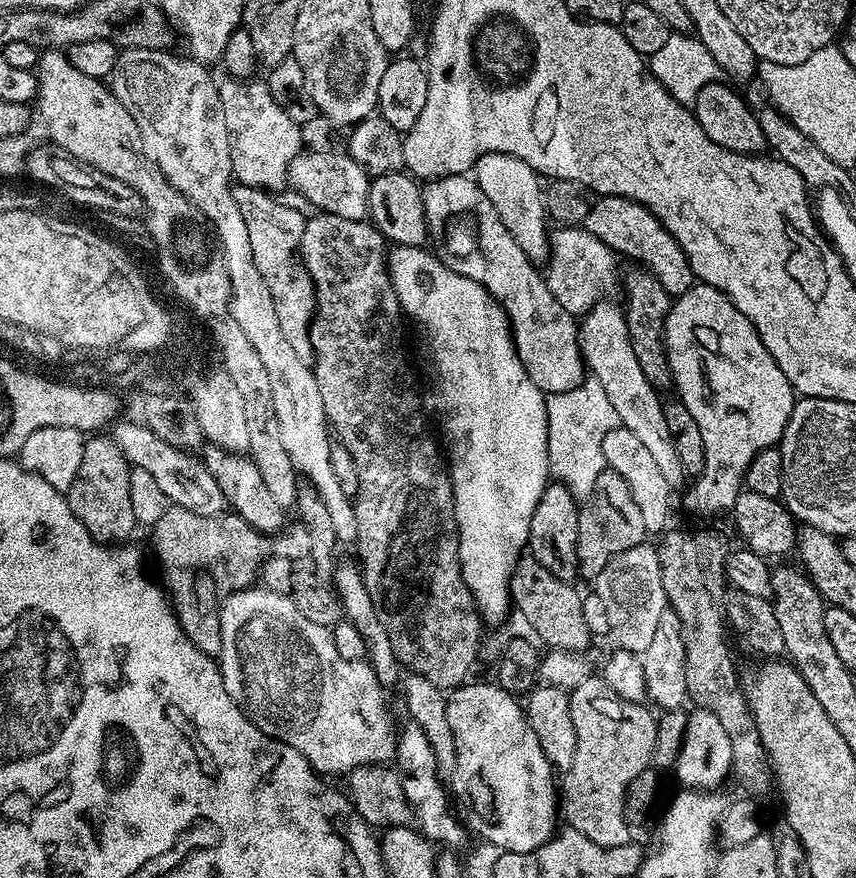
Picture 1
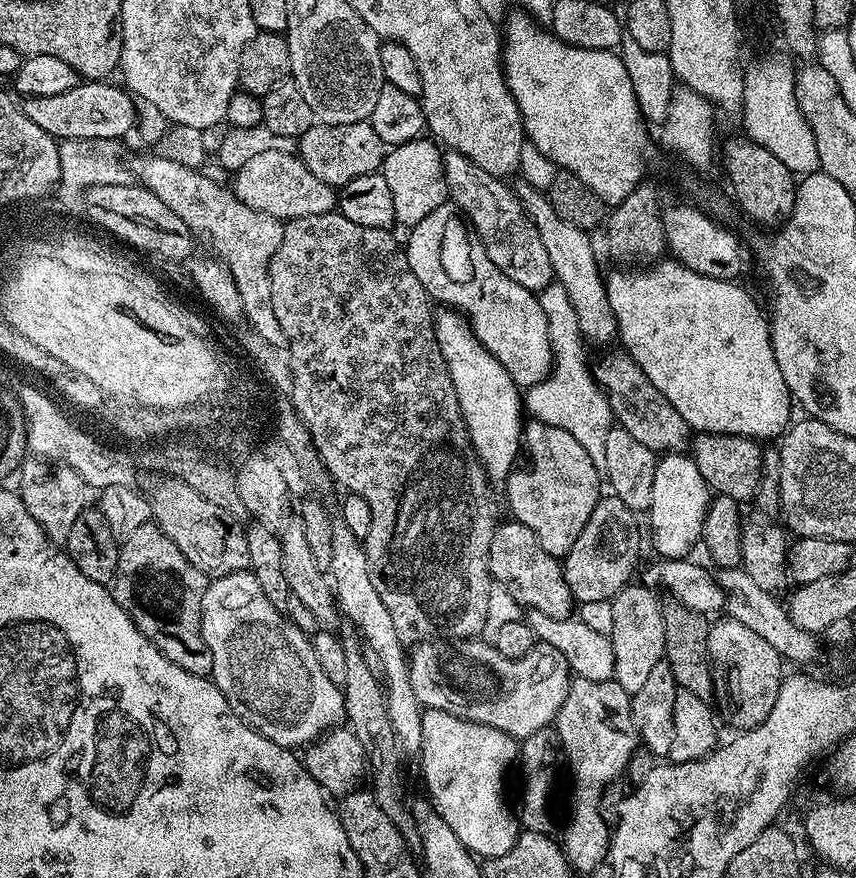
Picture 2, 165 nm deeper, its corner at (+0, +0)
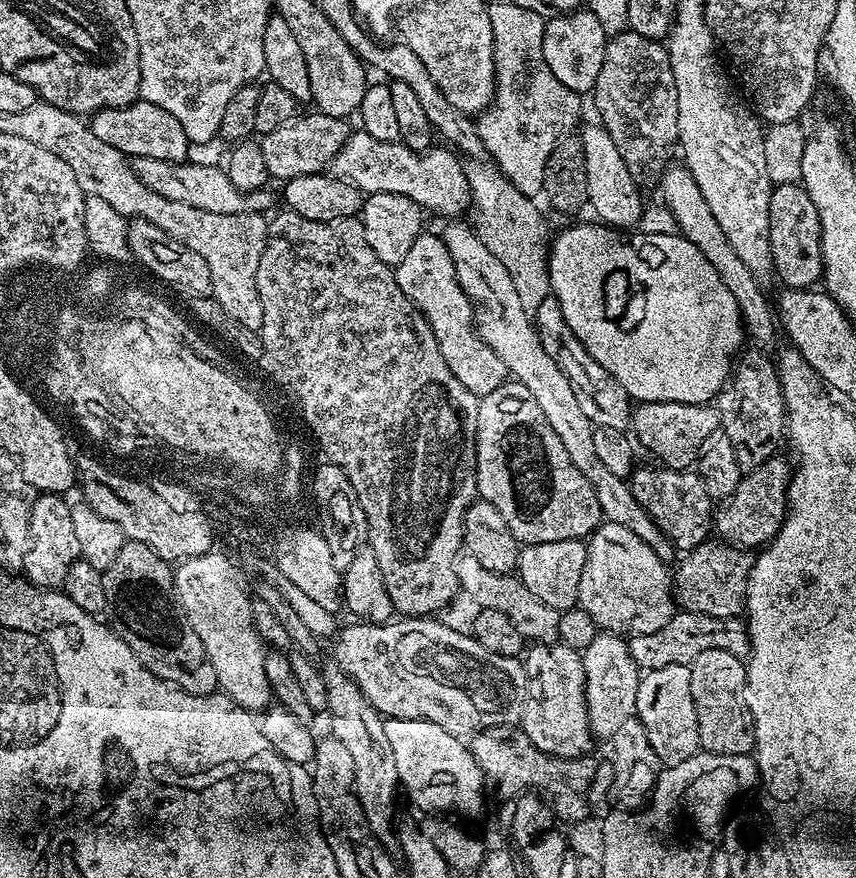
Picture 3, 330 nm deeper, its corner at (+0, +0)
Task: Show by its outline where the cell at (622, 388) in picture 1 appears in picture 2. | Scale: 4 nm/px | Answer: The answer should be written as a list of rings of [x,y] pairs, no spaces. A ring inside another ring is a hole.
[[[523,178],[513,183],[513,192],[523,204],[535,229],[538,230],[542,246],[546,248],[546,254],[550,257],[553,277],[564,287],[570,297],[571,306],[578,315],[581,335],[589,343],[606,344],[617,337],[617,320],[610,307],[608,292],[605,289],[604,276],[598,266],[596,252],[589,238],[591,236],[585,229],[571,226],[564,219],[558,217],[553,204],[547,195],[530,185]]]

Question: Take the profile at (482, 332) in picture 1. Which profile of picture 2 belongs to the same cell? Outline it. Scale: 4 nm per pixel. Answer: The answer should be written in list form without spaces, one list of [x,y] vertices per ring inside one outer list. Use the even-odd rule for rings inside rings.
[[[444,306],[435,313],[435,317],[438,346],[452,375],[476,455],[488,473],[489,481],[507,481],[509,472],[517,463],[516,455],[519,457],[522,452],[522,429],[526,423],[522,411],[522,389],[510,374],[506,374],[502,364],[481,346],[472,327],[459,312]]]

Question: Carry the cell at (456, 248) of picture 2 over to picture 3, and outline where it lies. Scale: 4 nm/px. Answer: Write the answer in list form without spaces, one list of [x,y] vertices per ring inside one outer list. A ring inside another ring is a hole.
[[[421,234],[414,242],[414,246],[410,246],[410,254],[406,254],[401,264],[395,265],[394,271],[398,286],[407,294],[408,299],[421,309],[425,316],[434,317],[437,329],[444,328],[443,339],[446,342],[441,343],[440,352],[444,355],[450,370],[460,379],[462,386],[466,386],[466,390],[470,390],[478,398],[483,398],[496,389],[498,380],[492,373],[491,366],[484,364],[483,358],[480,357],[480,351],[484,352],[486,347],[484,341],[474,331],[474,326],[472,330],[469,293],[459,284],[455,266],[447,246],[439,235]]]

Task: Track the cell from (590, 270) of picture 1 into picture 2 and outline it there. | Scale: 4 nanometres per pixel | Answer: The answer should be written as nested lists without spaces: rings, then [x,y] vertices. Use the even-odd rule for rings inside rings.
[[[478,170],[474,182],[462,184],[456,188],[458,198],[462,198],[460,211],[468,221],[471,231],[475,233],[486,254],[506,278],[514,278],[518,286],[526,286],[526,290],[539,294],[543,288],[553,283],[554,277],[550,257],[542,246],[538,230],[527,213],[523,204],[513,192],[513,189],[503,179],[494,174],[486,174],[486,170]]]

